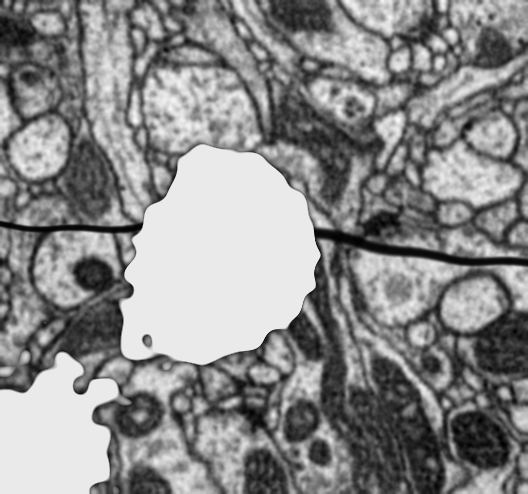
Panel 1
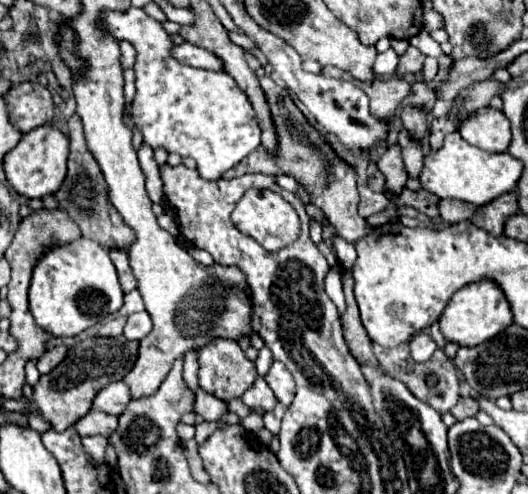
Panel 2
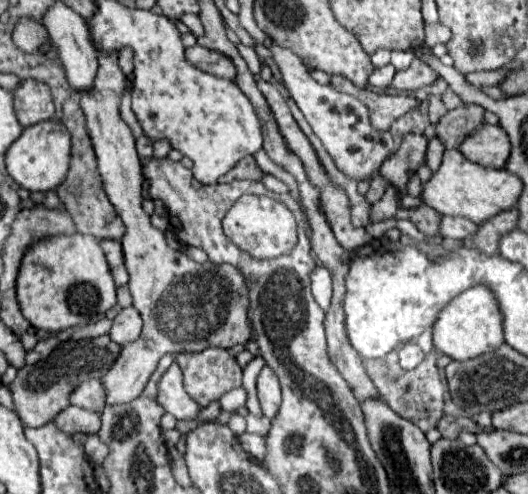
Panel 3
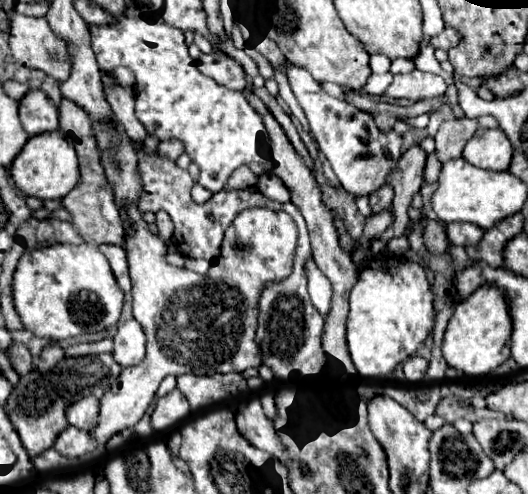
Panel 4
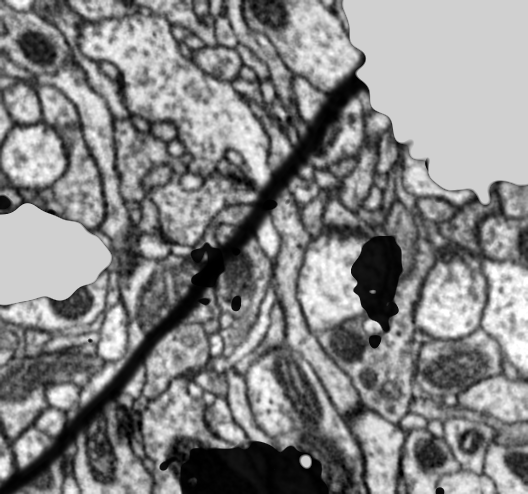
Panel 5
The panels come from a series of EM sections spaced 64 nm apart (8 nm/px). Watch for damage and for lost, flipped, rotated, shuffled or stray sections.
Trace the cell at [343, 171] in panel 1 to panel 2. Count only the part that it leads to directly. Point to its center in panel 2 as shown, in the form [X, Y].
[331, 183]

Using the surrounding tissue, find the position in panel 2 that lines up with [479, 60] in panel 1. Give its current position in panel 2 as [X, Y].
[469, 58]

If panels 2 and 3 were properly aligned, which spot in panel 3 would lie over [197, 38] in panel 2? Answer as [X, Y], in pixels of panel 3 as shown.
[200, 40]

